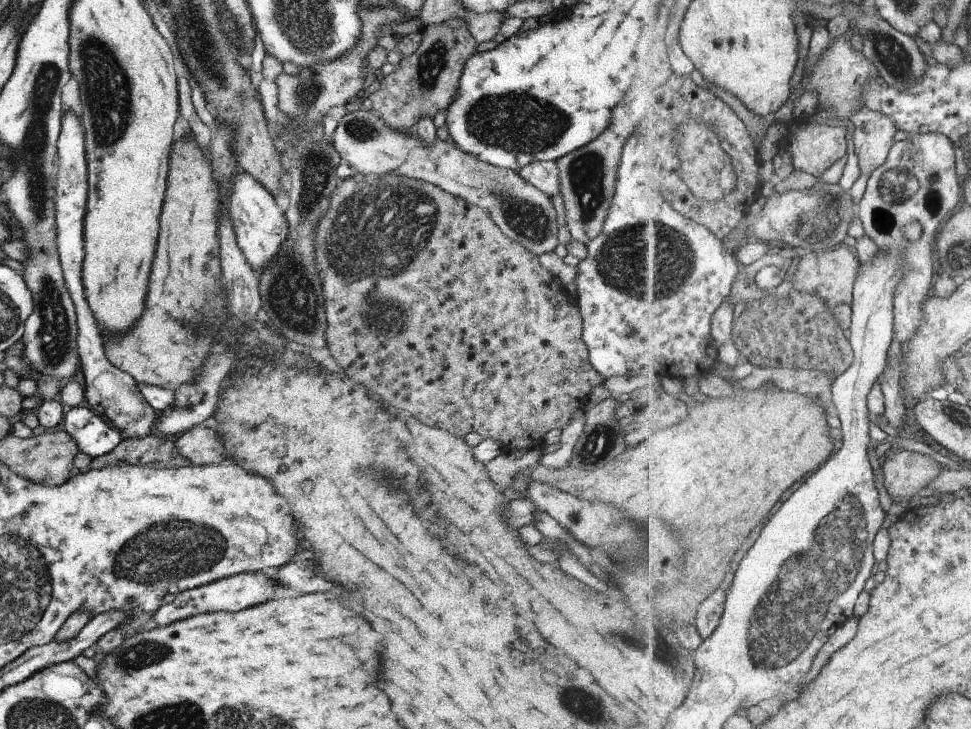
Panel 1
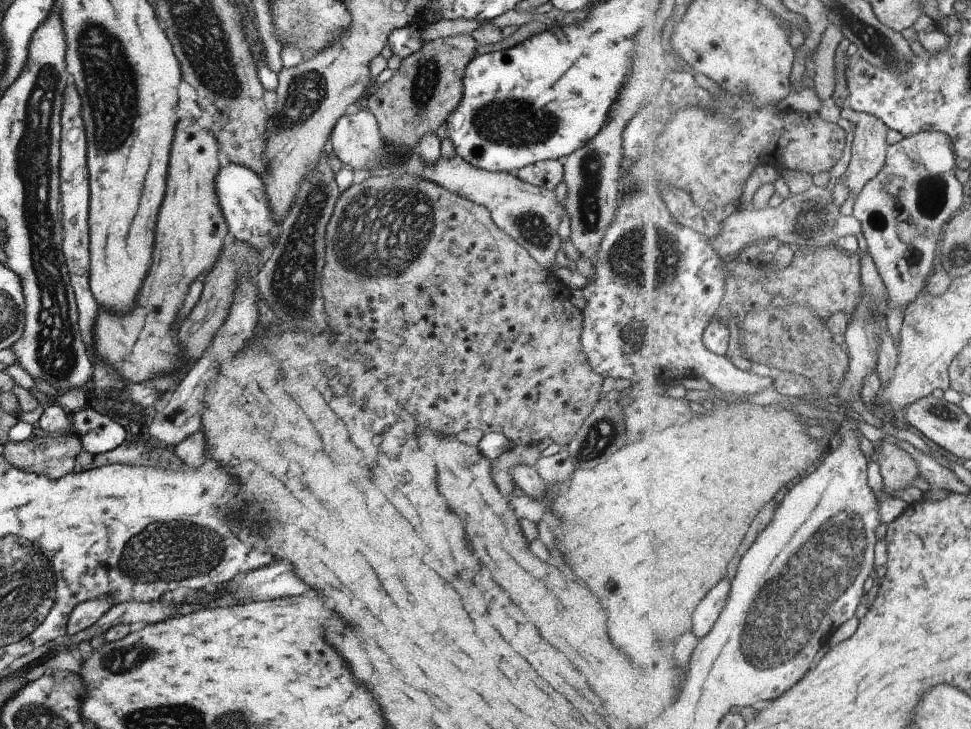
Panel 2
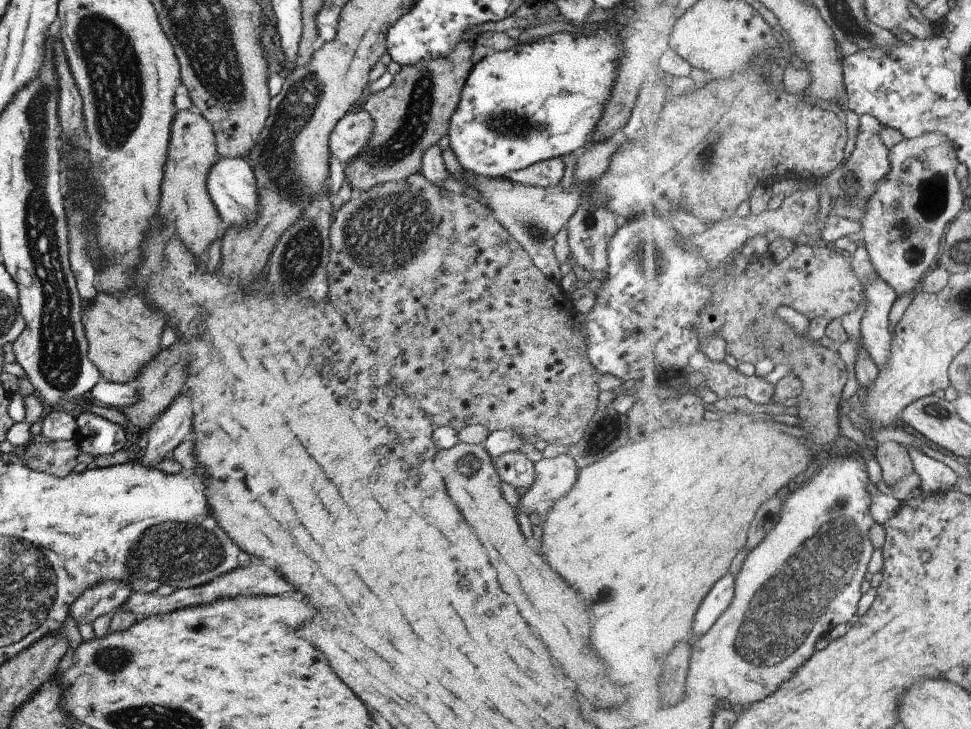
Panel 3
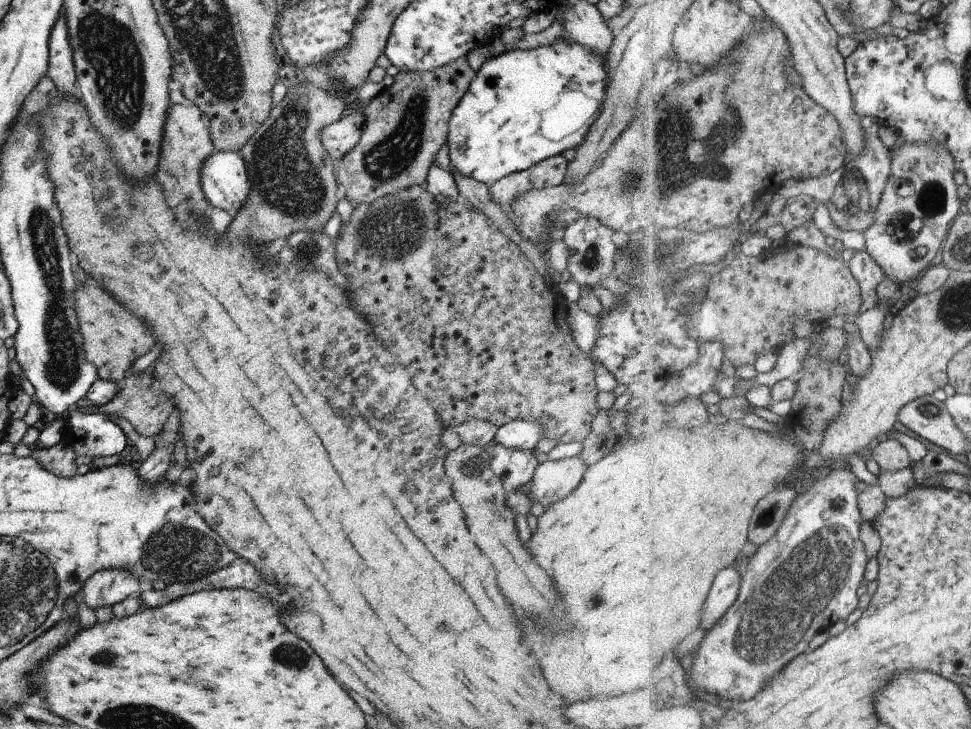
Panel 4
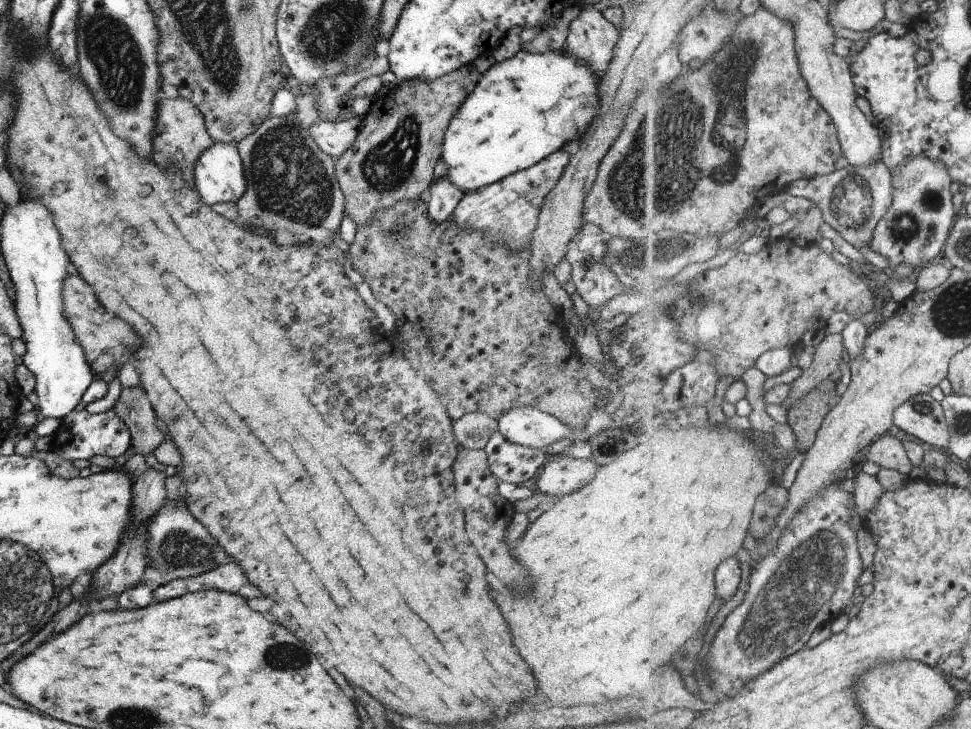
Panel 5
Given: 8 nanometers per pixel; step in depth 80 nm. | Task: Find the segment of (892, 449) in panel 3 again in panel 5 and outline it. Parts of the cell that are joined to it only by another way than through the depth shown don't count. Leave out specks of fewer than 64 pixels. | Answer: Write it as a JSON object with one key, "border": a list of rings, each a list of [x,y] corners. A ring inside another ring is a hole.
{"border":[[[888,434],[881,436],[871,444],[867,459],[877,463],[883,469],[895,469],[904,472],[907,476],[910,472],[917,471],[913,462],[909,461],[907,448],[903,446],[903,442]]]}

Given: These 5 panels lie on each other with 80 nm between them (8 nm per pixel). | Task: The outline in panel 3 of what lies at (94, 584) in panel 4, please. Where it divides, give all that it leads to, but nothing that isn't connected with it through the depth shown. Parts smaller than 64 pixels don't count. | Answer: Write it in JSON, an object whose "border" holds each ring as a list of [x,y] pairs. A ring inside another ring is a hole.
{"border":[[[105,581],[98,583],[87,591],[83,591],[75,602],[70,604],[68,614],[74,619],[75,624],[87,624],[101,614],[110,615],[119,608],[131,594],[130,588],[119,581]]]}

